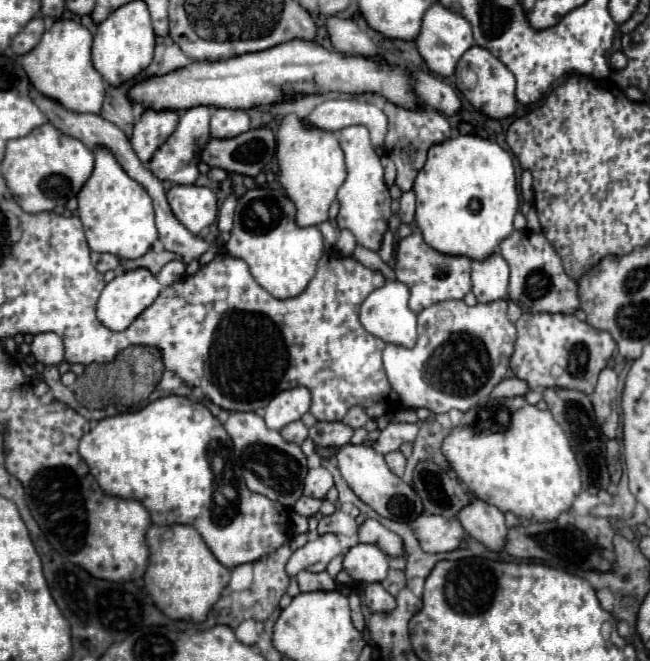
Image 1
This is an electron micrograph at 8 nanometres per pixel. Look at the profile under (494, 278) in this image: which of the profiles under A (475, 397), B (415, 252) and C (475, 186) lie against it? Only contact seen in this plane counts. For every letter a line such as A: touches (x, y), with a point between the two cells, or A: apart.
A: touches (492, 301)
B: touches (470, 275)
C: touches (485, 258)

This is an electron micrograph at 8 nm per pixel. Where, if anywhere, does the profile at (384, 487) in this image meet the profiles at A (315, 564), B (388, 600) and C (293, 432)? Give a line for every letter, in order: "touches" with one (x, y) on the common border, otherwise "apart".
A: apart
B: apart
C: apart

